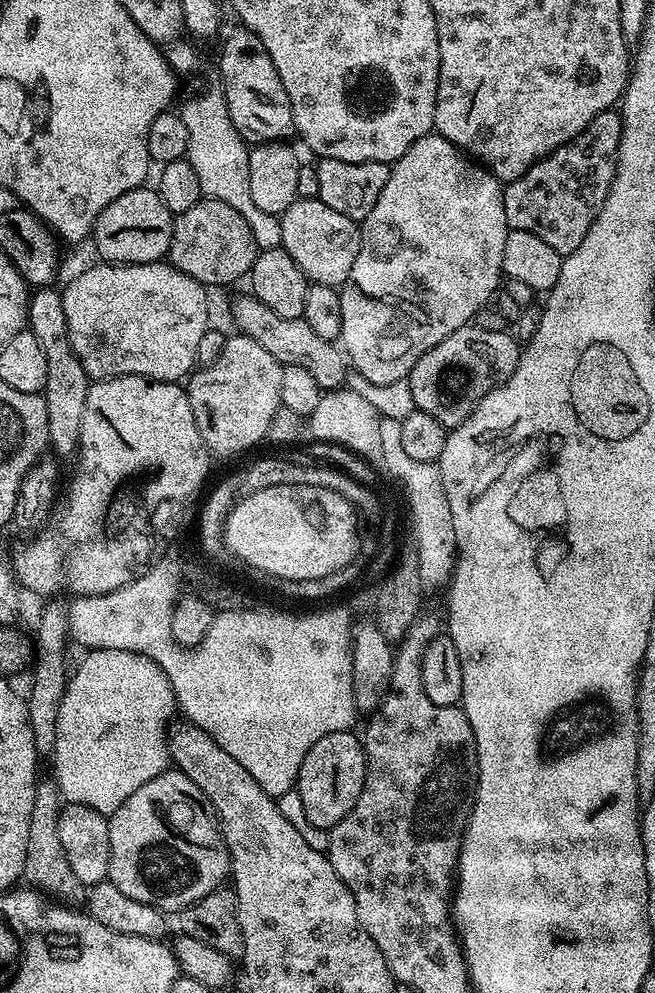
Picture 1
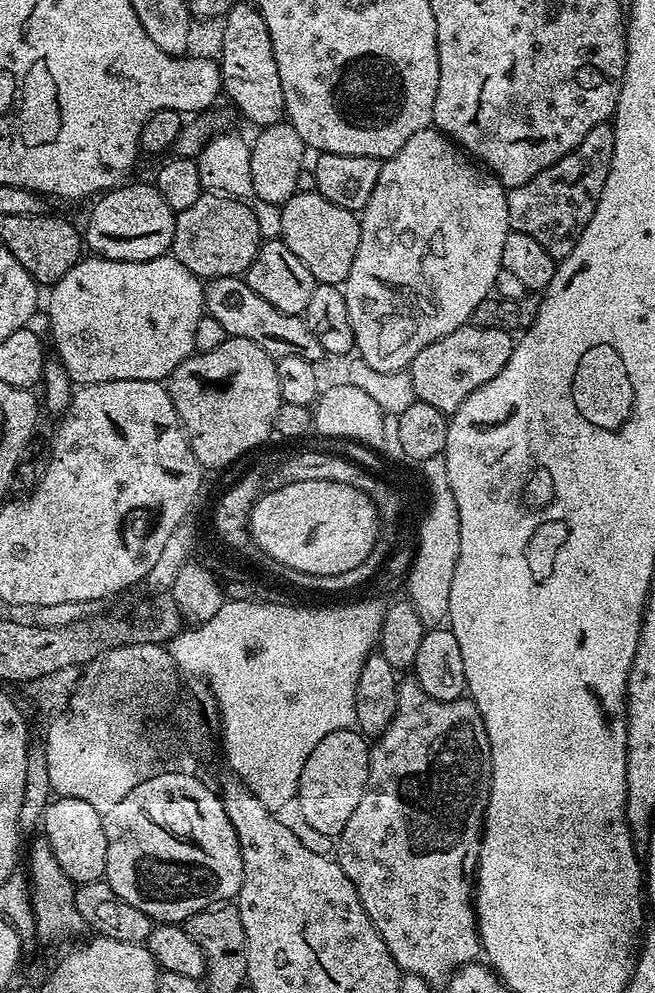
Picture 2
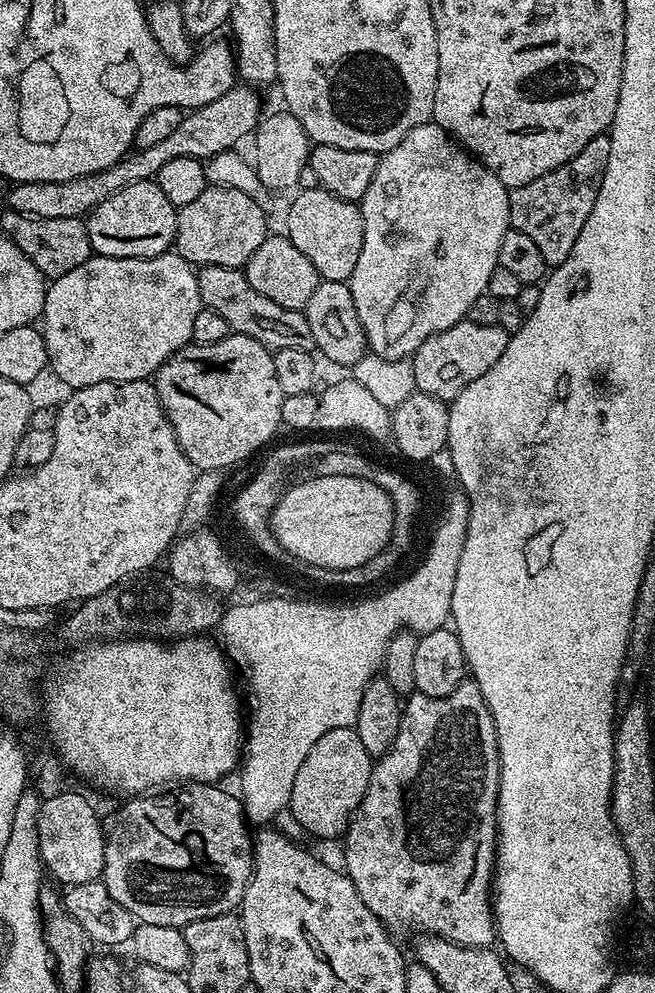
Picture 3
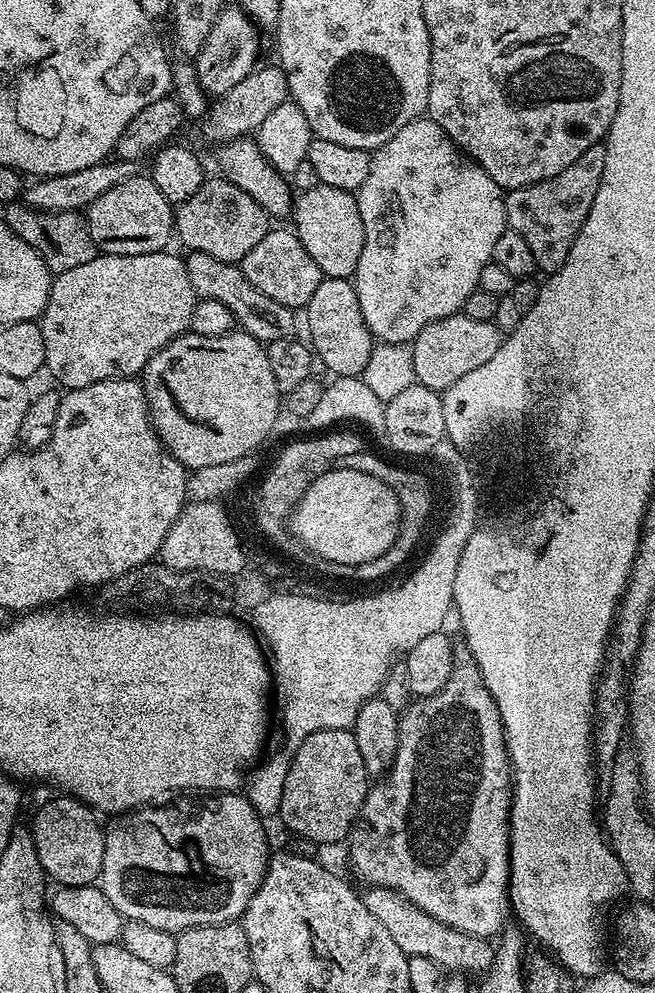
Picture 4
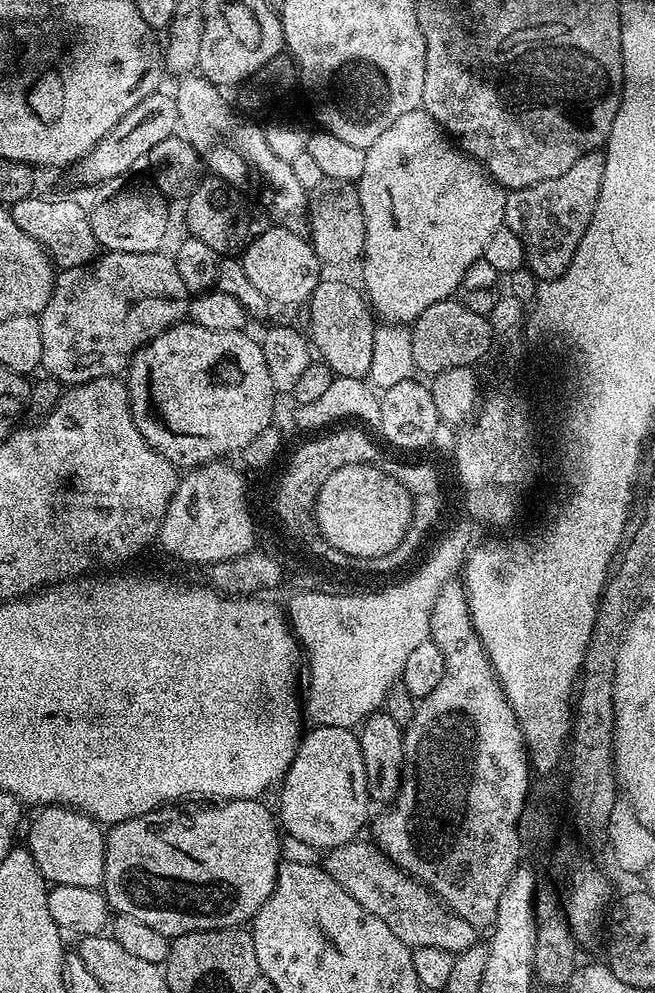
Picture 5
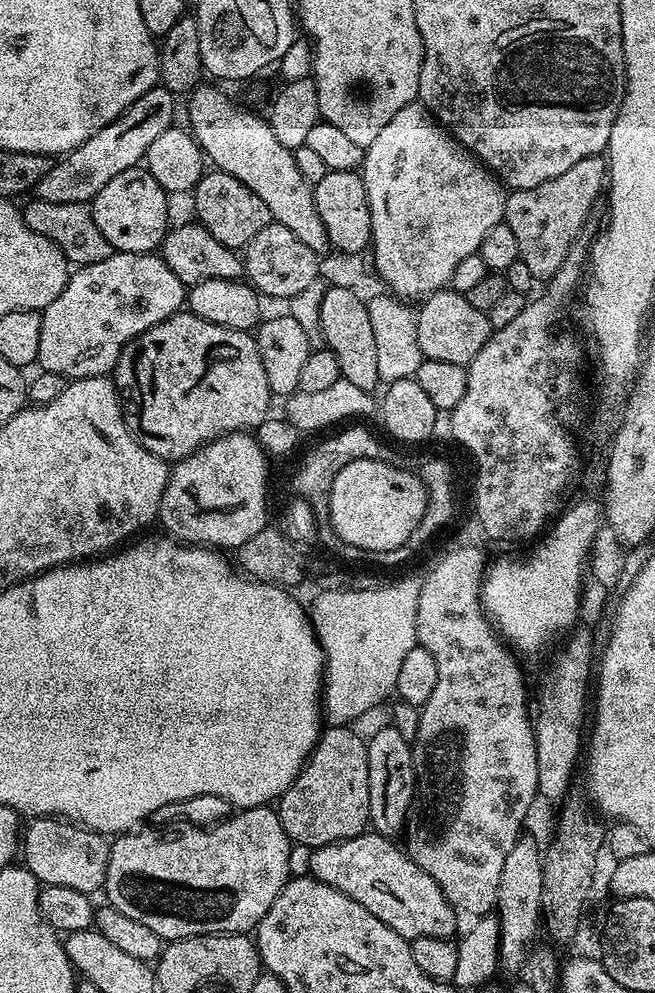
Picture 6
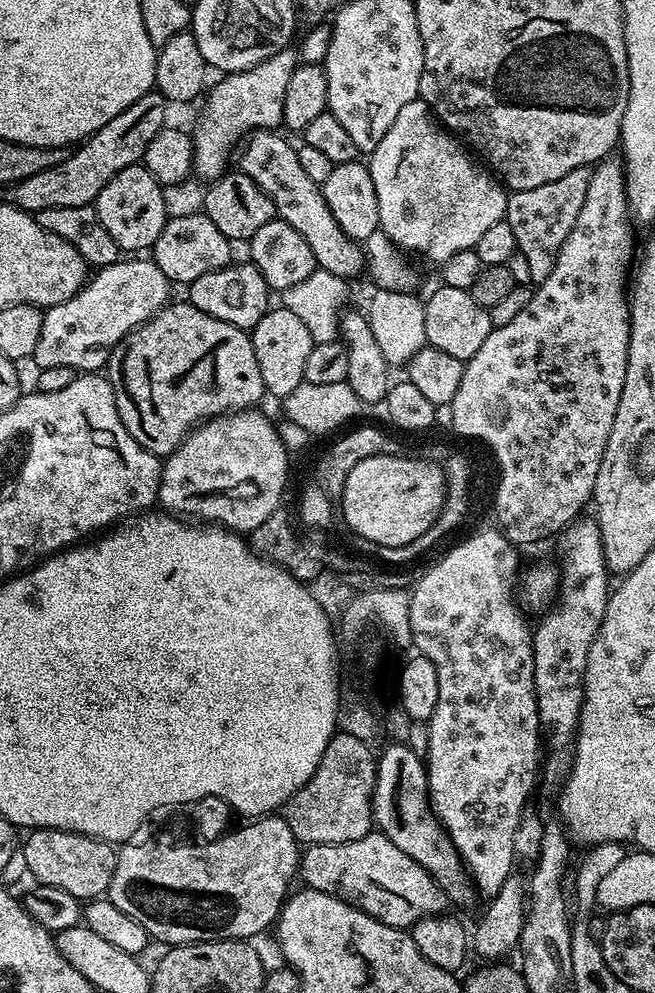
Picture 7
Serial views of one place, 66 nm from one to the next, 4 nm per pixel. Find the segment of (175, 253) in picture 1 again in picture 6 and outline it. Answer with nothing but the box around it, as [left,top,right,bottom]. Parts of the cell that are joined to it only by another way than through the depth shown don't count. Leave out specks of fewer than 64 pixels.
[195,171,273,249]

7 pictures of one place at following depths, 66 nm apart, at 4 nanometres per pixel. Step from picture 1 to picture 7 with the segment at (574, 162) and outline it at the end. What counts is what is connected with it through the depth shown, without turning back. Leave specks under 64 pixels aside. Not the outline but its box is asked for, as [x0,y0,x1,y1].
[504,168,591,285]

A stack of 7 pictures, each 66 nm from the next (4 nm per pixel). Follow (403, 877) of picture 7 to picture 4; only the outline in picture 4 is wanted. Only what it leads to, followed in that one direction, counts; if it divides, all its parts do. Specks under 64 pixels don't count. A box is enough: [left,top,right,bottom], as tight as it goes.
[363,887,494,974]

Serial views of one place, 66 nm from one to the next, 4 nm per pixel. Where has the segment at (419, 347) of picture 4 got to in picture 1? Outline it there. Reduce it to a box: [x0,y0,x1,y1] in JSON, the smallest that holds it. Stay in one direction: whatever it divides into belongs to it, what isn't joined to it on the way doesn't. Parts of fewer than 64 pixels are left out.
[407,326,521,429]

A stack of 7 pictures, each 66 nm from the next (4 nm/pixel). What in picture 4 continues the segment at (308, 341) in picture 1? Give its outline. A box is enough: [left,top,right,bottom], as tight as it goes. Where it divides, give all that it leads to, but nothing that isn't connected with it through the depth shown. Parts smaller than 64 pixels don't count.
[184,252,297,340]

